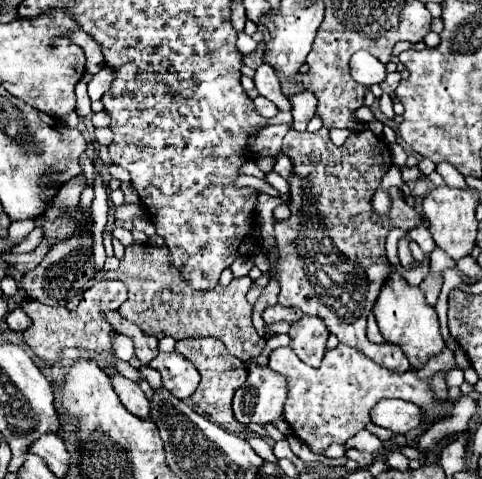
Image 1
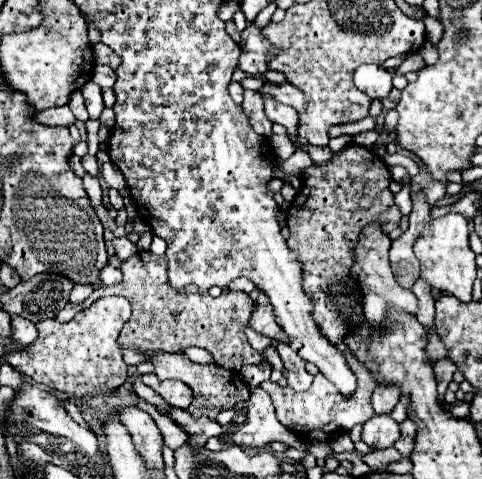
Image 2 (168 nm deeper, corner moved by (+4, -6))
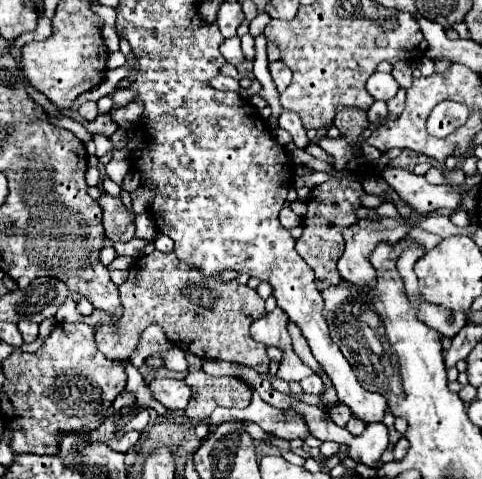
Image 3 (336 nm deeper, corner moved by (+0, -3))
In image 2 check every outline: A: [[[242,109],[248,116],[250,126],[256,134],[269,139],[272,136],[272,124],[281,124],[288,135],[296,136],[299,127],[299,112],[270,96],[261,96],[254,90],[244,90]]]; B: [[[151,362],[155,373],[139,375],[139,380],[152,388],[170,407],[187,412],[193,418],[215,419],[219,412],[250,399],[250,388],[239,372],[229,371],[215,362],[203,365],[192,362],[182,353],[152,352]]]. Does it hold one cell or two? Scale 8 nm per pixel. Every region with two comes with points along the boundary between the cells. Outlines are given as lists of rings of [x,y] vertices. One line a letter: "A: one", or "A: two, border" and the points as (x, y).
A: two, border (263, 97), (265, 115), (273, 122)
B: two, border (155, 372), (159, 378), (175, 378), (189, 388), (192, 398), (187, 409)

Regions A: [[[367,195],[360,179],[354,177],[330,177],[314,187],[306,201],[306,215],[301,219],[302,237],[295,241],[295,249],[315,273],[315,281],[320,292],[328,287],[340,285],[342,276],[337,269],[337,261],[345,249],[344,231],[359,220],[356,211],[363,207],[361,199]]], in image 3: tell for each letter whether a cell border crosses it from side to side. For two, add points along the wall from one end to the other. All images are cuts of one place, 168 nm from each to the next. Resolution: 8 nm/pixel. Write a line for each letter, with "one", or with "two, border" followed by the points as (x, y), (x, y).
A: one

